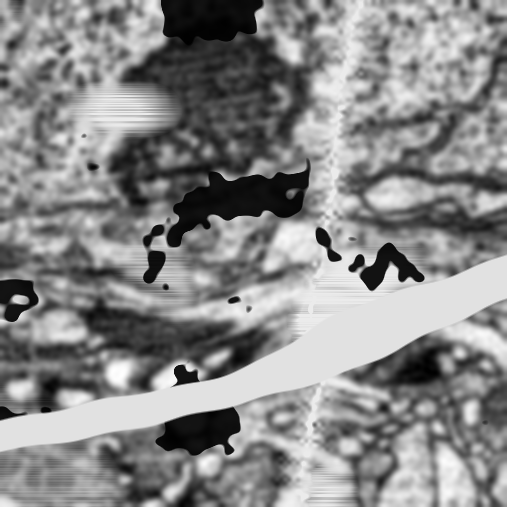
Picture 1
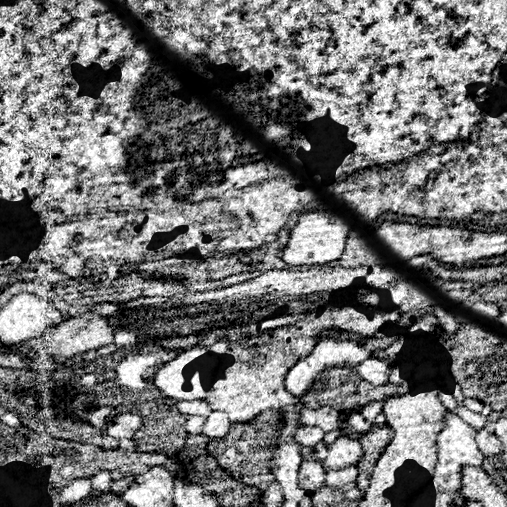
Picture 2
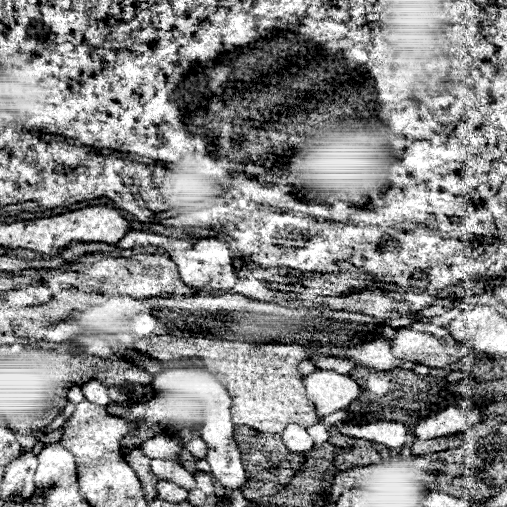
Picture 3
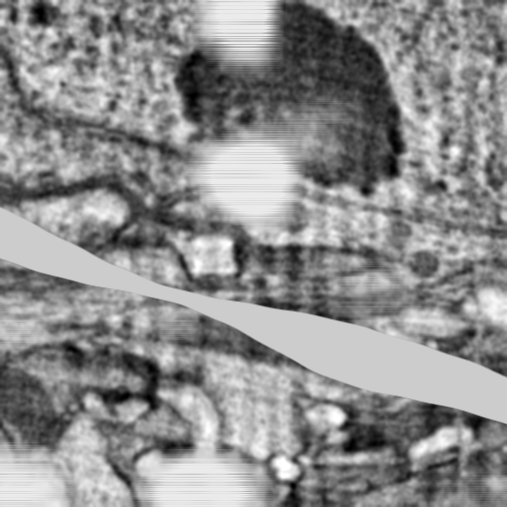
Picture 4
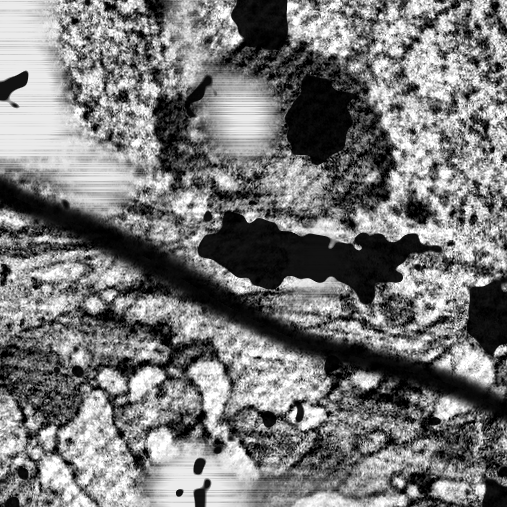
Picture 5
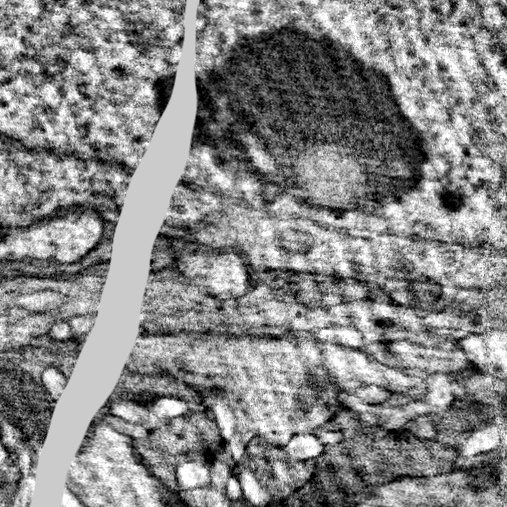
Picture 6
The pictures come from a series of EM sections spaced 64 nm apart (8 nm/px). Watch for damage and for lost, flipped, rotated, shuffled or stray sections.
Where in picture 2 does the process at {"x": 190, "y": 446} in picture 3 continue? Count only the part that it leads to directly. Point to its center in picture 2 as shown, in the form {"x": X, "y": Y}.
{"x": 309, "y": 436}

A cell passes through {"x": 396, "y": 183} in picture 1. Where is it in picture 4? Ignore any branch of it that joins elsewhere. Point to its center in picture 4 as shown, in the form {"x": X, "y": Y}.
{"x": 76, "y": 219}

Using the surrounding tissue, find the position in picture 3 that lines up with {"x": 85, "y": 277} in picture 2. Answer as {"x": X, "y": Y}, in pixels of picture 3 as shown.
{"x": 428, "y": 287}

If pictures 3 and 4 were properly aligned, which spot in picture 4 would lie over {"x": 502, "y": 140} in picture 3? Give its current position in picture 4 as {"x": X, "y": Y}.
{"x": 504, "y": 136}

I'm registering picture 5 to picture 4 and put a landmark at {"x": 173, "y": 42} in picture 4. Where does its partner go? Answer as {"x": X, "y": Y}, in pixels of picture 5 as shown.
{"x": 155, "y": 82}

